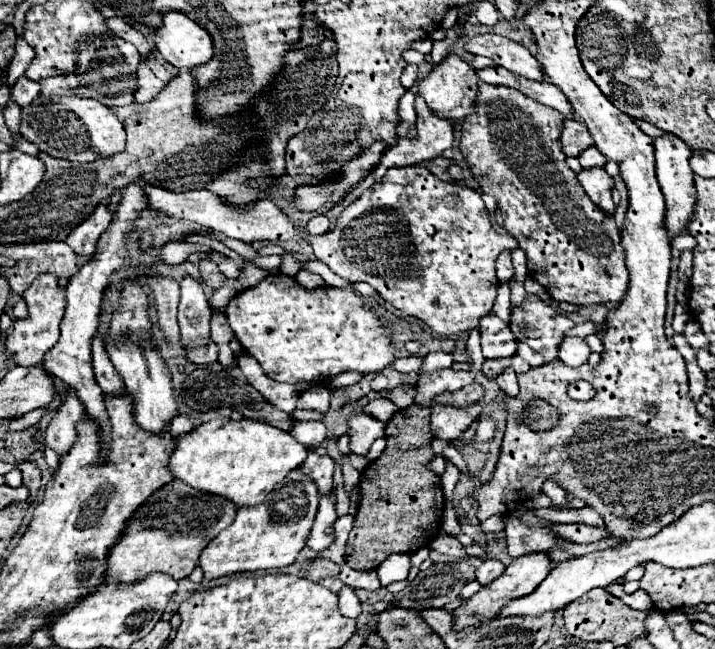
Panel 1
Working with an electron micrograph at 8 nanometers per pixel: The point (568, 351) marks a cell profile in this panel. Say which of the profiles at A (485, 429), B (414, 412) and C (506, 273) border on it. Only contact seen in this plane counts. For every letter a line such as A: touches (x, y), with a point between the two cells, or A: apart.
A: apart
B: apart
C: apart

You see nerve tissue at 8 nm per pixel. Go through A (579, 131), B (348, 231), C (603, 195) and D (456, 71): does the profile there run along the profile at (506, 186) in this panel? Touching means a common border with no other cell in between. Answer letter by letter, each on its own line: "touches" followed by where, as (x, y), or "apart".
A: touches (560, 140)
B: touches (514, 237)
C: touches (591, 199)
D: touches (474, 103)

